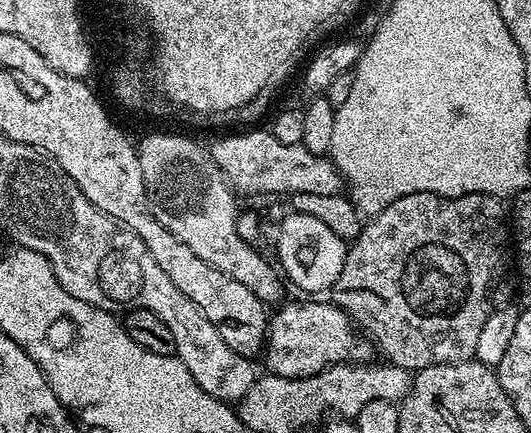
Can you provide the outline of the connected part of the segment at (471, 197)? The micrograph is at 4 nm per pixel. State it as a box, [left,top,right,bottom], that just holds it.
[335,193,511,371]

